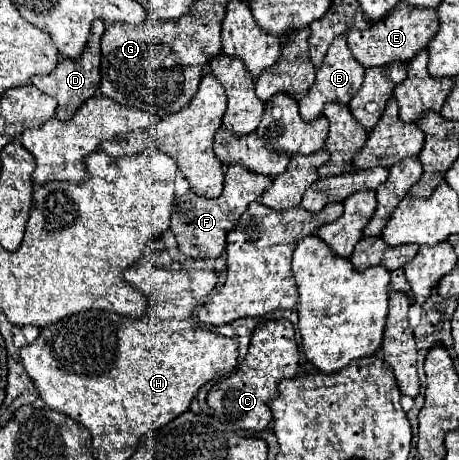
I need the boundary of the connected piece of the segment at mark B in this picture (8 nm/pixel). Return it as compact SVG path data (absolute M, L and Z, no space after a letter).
M346 36L336 38L336 40L330 44L330 50L326 52L326 58L324 58L322 66L320 66L318 72L316 72L314 84L310 86L310 90L306 92L306 96L304 96L302 102L300 102L300 114L302 114L302 118L304 118L306 122L318 118L318 116L322 114L324 106L330 104L330 102L348 104L350 98L360 90L362 82L364 82L364 70L362 70L362 66L358 66L358 60L350 54Z

